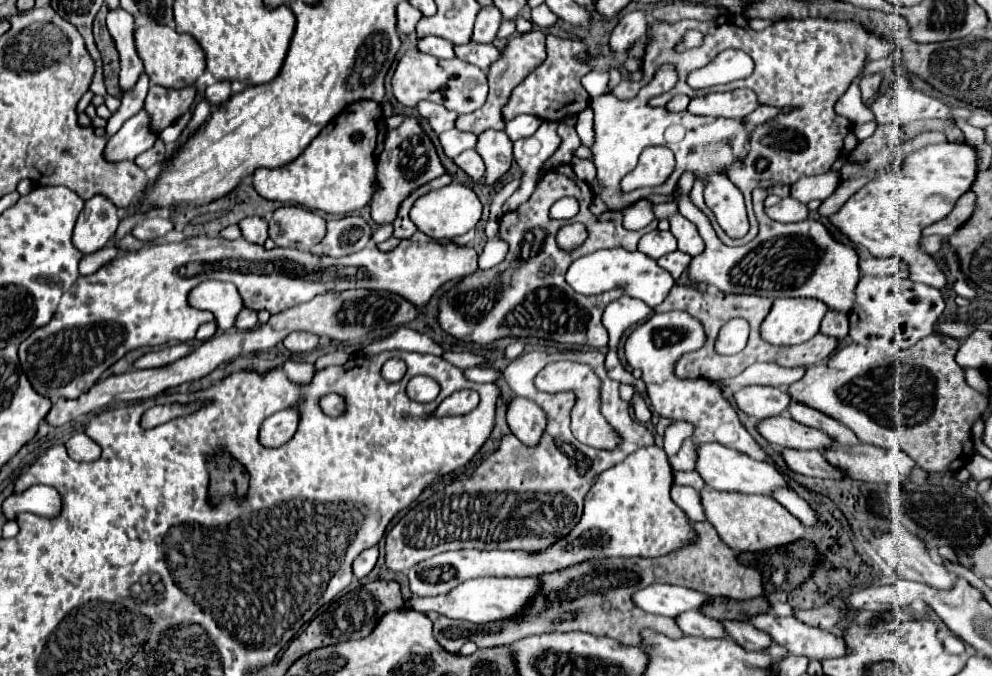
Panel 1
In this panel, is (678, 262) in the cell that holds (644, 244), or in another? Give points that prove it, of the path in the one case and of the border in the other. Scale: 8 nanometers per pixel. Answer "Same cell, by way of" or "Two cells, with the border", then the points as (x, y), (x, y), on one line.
Two cells, with the border (657, 261), (658, 258), (662, 258), (662, 256), (670, 254), (670, 252), (675, 252), (677, 249)

